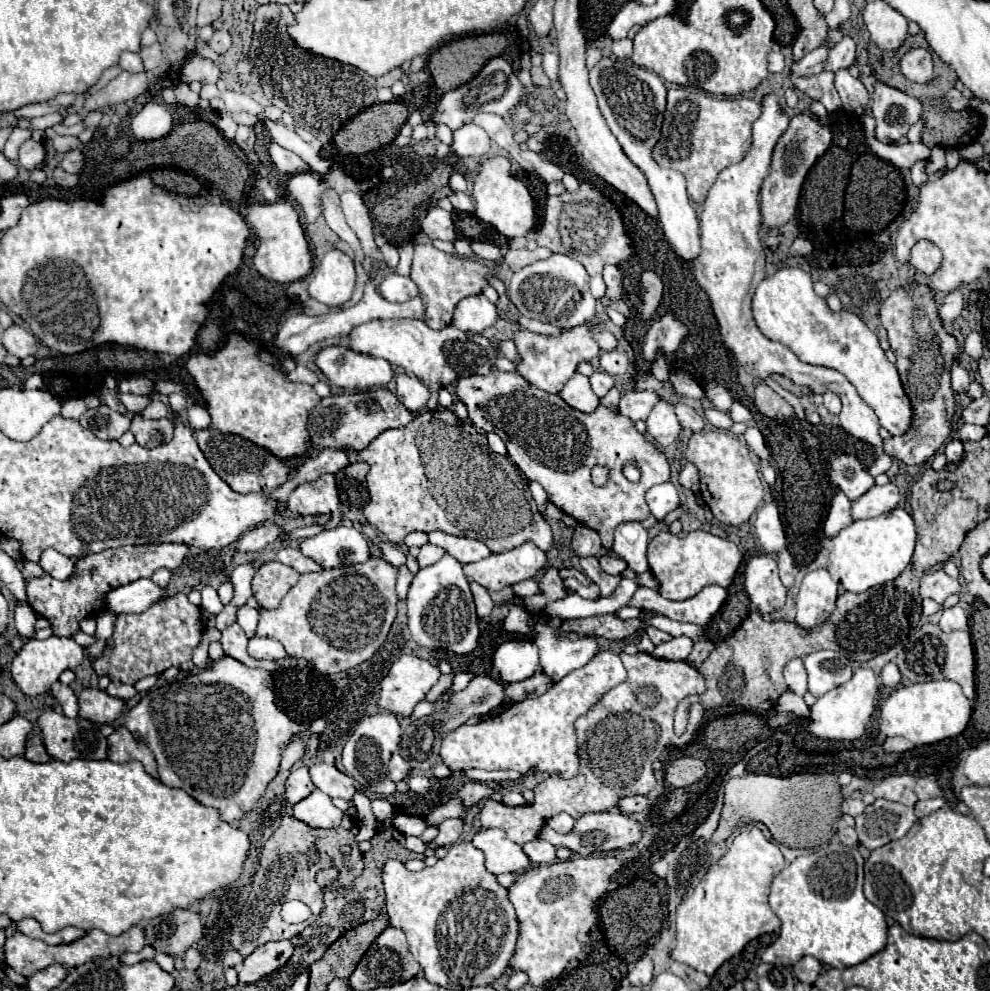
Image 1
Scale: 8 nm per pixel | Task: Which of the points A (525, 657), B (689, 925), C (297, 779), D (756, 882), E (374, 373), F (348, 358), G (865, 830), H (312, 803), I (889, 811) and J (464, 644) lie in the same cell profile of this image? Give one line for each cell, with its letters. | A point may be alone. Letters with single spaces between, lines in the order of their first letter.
A
B D
C
E F
G I
H
J

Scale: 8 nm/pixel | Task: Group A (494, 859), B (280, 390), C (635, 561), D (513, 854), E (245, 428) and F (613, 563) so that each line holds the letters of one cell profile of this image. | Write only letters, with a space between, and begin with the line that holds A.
A D
B E
C
F

